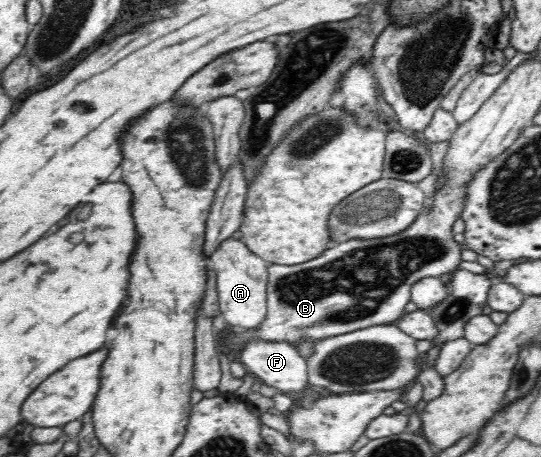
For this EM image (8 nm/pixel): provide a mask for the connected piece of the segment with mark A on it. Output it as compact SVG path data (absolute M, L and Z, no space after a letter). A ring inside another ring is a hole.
M232 237L221 242L217 252L211 256L208 268L215 269L219 314L223 315L233 329L252 329L263 322L268 311L268 265L267 261L249 250L242 240Z

